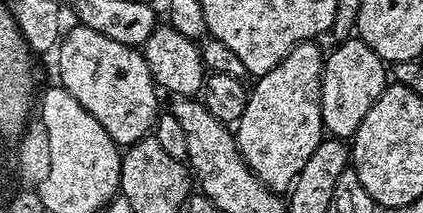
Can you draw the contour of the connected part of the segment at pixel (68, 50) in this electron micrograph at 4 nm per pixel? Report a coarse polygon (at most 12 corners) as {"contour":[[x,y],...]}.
{"contour":[[79,24],[59,85],[127,148],[161,107],[143,53]]}

